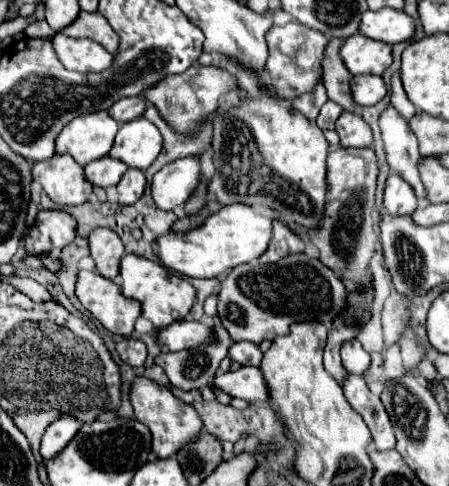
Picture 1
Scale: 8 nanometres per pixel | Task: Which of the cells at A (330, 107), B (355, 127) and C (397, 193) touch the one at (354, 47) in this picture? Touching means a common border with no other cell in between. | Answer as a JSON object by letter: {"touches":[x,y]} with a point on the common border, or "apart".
{"A":"apart","B":"apart","C":"apart"}

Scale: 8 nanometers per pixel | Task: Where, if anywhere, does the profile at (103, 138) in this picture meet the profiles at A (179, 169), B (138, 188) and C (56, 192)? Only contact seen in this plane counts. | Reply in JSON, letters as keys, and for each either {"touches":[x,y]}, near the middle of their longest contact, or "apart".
{"A":"apart","B":"apart","C":{"touches":[72,157]}}

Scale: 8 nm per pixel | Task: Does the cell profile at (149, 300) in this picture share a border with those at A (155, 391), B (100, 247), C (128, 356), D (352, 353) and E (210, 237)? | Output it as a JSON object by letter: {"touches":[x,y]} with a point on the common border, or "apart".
{"A":"apart","B":{"touches":[119,266]},"C":"apart","D":"apart","E":{"touches":[174,270]}}

